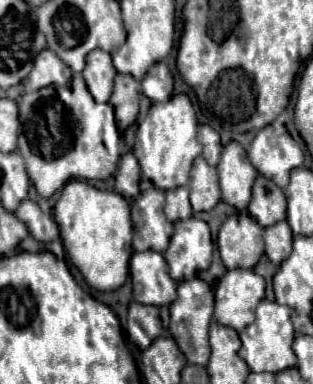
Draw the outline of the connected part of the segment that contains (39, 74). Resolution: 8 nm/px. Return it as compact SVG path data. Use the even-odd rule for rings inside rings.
M49 49L41 51L41 55L37 55L33 71L27 77L27 87L31 91L37 91L41 87L47 85L65 85L71 77L71 71L67 69L67 65Z

